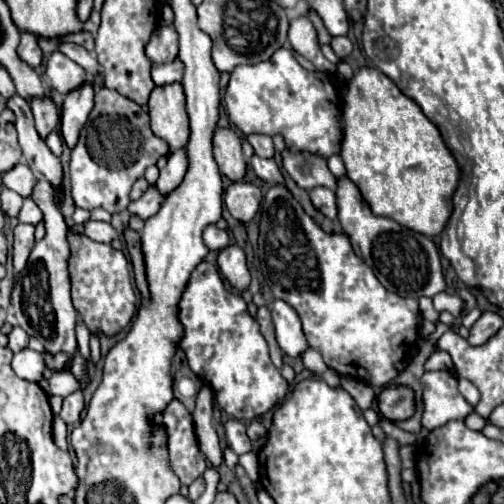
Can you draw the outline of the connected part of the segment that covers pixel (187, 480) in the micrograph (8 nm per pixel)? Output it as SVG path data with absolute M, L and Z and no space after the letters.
M174 399L158 419L168 429L170 465L182 485L190 485L206 471L206 459L198 449L192 415L180 401Z

